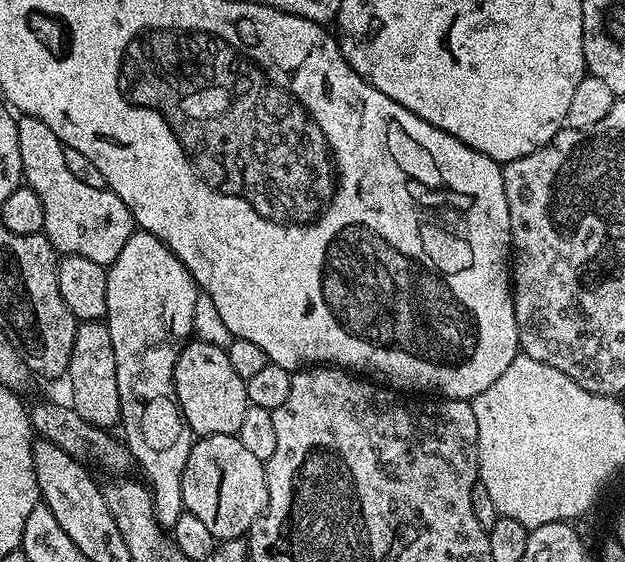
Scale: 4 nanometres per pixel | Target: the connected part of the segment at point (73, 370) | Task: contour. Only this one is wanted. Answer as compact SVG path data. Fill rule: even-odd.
M105 320L81 322L76 331L76 343L72 343L72 359L66 368L66 377L70 381L72 408L97 429L113 430L120 421L120 391L116 387L116 355L112 351L112 335L108 335Z

